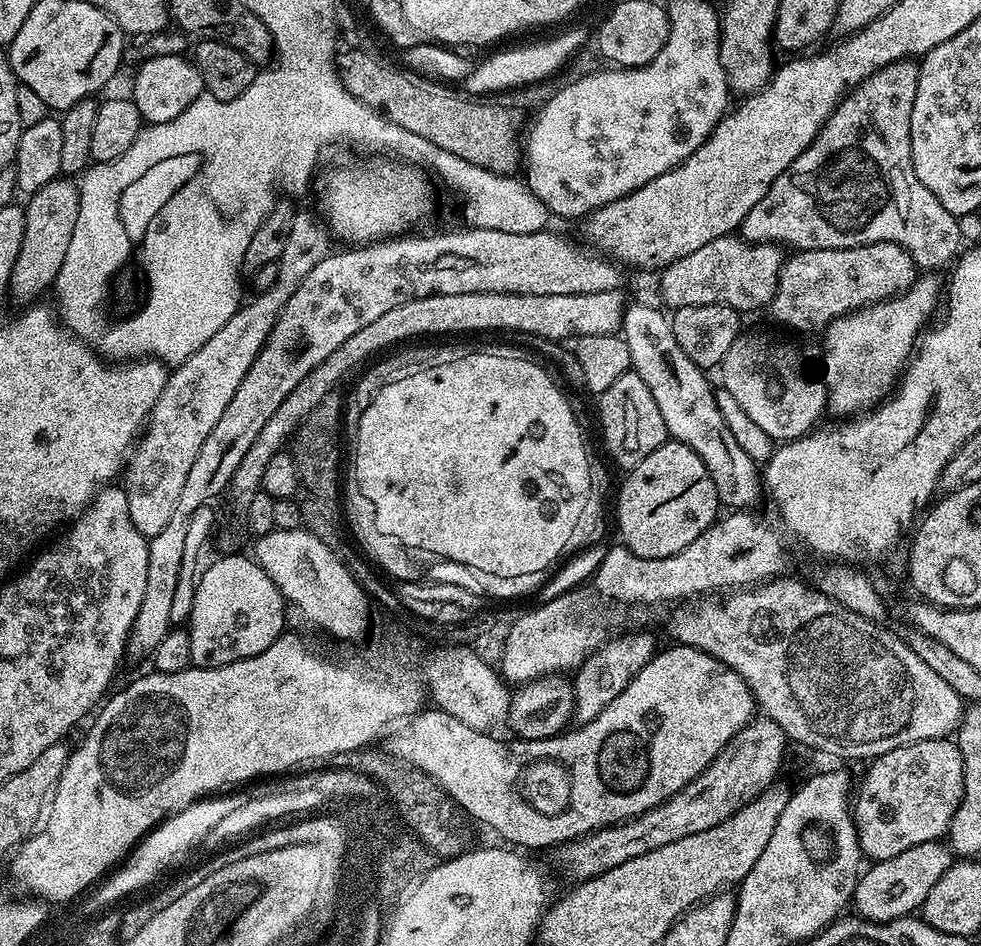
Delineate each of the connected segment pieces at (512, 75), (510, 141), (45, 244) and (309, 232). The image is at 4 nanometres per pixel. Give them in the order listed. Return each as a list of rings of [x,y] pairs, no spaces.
[[[574,28],[560,36],[534,42],[508,50],[502,50],[477,63],[464,81],[469,95],[482,96],[484,92],[502,92],[536,84],[558,71],[590,38],[582,28]]]
[[[344,50],[337,55],[336,70],[340,80],[366,106],[386,117],[390,122],[434,142],[458,158],[466,158],[474,166],[482,166],[499,176],[513,175],[522,164],[522,124],[512,108],[500,104],[479,104],[476,98],[459,100],[449,85],[403,67],[391,68],[375,60],[368,50]]]
[[[57,178],[42,186],[42,190],[31,193],[27,200],[28,204],[23,205],[26,234],[22,234],[22,250],[18,254],[18,262],[14,262],[14,274],[10,274],[10,296],[13,301],[36,302],[47,288],[49,291],[55,285],[58,270],[62,270],[62,262],[66,262],[66,250],[70,246],[70,237],[74,234],[74,222],[78,222],[80,189],[75,179]]]
[[[297,211],[292,217],[290,238],[286,238],[286,250],[282,250],[278,261],[277,281],[256,294],[260,296],[254,297],[249,304],[247,301],[237,308],[230,322],[226,322],[226,326],[222,326],[222,330],[218,330],[214,338],[210,338],[195,354],[186,358],[186,362],[175,365],[169,371],[166,386],[158,402],[154,402],[146,427],[135,441],[122,469],[122,487],[126,494],[126,502],[130,502],[130,520],[134,522],[134,526],[138,526],[138,530],[144,536],[151,538],[166,530],[166,522],[170,522],[174,506],[178,506],[178,498],[182,495],[182,486],[190,475],[190,466],[194,466],[194,458],[198,458],[198,450],[202,450],[202,442],[206,442],[206,434],[214,430],[218,418],[222,418],[222,410],[230,406],[230,398],[234,398],[242,378],[246,378],[246,370],[250,370],[250,366],[256,361],[256,356],[262,350],[264,340],[279,318],[280,311],[284,309],[286,302],[290,302],[290,294],[294,294],[302,278],[306,278],[306,274],[310,274],[310,270],[314,270],[314,266],[318,266],[322,258],[330,255],[328,240],[330,241],[329,233],[319,215],[311,216],[308,212]]]

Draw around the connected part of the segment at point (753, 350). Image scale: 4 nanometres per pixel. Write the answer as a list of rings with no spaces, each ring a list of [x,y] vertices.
[[[742,334],[726,350],[726,358],[718,365],[718,373],[724,379],[723,391],[734,394],[734,399],[741,404],[742,410],[770,434],[773,441],[787,442],[798,440],[801,436],[807,436],[809,432],[817,427],[820,414],[826,410],[828,390],[824,387],[823,379],[812,373],[810,365],[804,361],[804,356],[792,344],[779,344],[776,340],[767,340],[764,336],[748,336]]]

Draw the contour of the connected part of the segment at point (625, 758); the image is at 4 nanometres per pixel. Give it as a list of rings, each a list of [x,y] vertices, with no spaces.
[[[676,644],[671,647],[665,652],[664,649],[657,651],[652,660],[646,662],[646,666],[642,666],[642,670],[626,686],[626,690],[622,690],[622,694],[618,694],[618,698],[610,701],[600,711],[598,718],[594,718],[589,724],[579,725],[575,729],[577,732],[564,730],[559,735],[546,737],[544,740],[523,740],[519,738],[495,740],[492,734],[474,730],[470,726],[466,726],[466,722],[458,722],[458,718],[454,718],[450,714],[439,710],[431,710],[432,712],[420,710],[396,726],[401,726],[401,728],[393,727],[387,733],[386,742],[396,753],[408,756],[420,766],[428,767],[428,772],[433,772],[436,775],[436,780],[444,780],[444,785],[447,788],[452,788],[452,796],[460,799],[460,806],[466,806],[469,810],[476,812],[477,818],[488,818],[495,828],[500,828],[500,833],[503,836],[514,837],[514,845],[521,849],[546,848],[550,844],[559,846],[565,842],[574,841],[579,836],[587,836],[588,833],[596,831],[597,828],[622,824],[626,820],[641,816],[643,812],[654,806],[664,804],[671,796],[678,794],[678,790],[682,790],[691,780],[702,775],[714,762],[714,758],[718,758],[720,751],[757,715],[758,705],[756,699],[752,697],[752,691],[748,689],[741,676],[734,674],[734,670],[730,670],[730,666],[718,662],[718,658],[714,658],[702,650],[691,648],[685,644]]]

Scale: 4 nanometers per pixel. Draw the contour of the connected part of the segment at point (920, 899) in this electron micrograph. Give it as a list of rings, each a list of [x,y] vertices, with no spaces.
[[[940,840],[920,842],[918,846],[910,846],[910,850],[902,850],[902,854],[898,854],[893,860],[875,861],[871,865],[872,869],[869,872],[867,869],[856,882],[855,915],[865,920],[871,920],[874,924],[889,924],[891,920],[913,915],[917,910],[923,909],[926,894],[930,894],[930,890],[934,890],[938,878],[942,878],[942,874],[946,874],[946,870],[951,868],[953,863],[954,856],[949,845]]]

